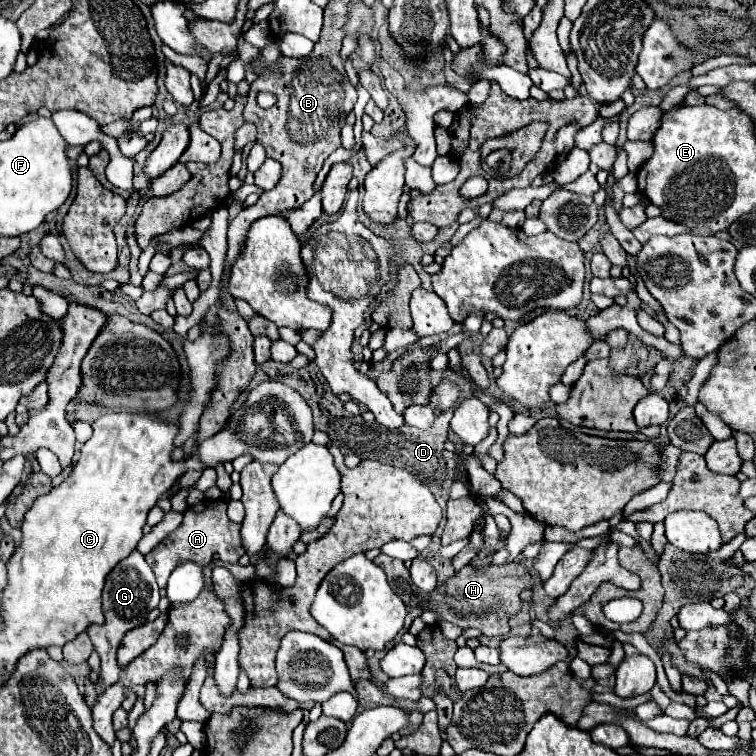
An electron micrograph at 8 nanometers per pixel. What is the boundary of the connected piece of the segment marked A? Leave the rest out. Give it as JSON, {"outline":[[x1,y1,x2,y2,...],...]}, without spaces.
{"outline":[[202,501,184,511,184,523,146,555,146,563,152,567,158,585,166,587,170,573,180,563,194,561,196,565,206,567,216,553,218,559,226,563,236,563,246,553,240,537,240,523,234,523,226,517,226,501]]}

